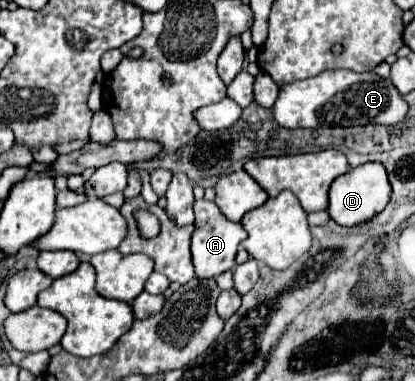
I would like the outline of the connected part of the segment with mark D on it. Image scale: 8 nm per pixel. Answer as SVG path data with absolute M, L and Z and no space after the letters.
M364 163L334 179L334 183L330 185L328 213L338 225L352 227L352 225L370 221L374 215L384 211L384 207L388 205L390 193L392 193L392 189L390 189L384 165L382 163Z

